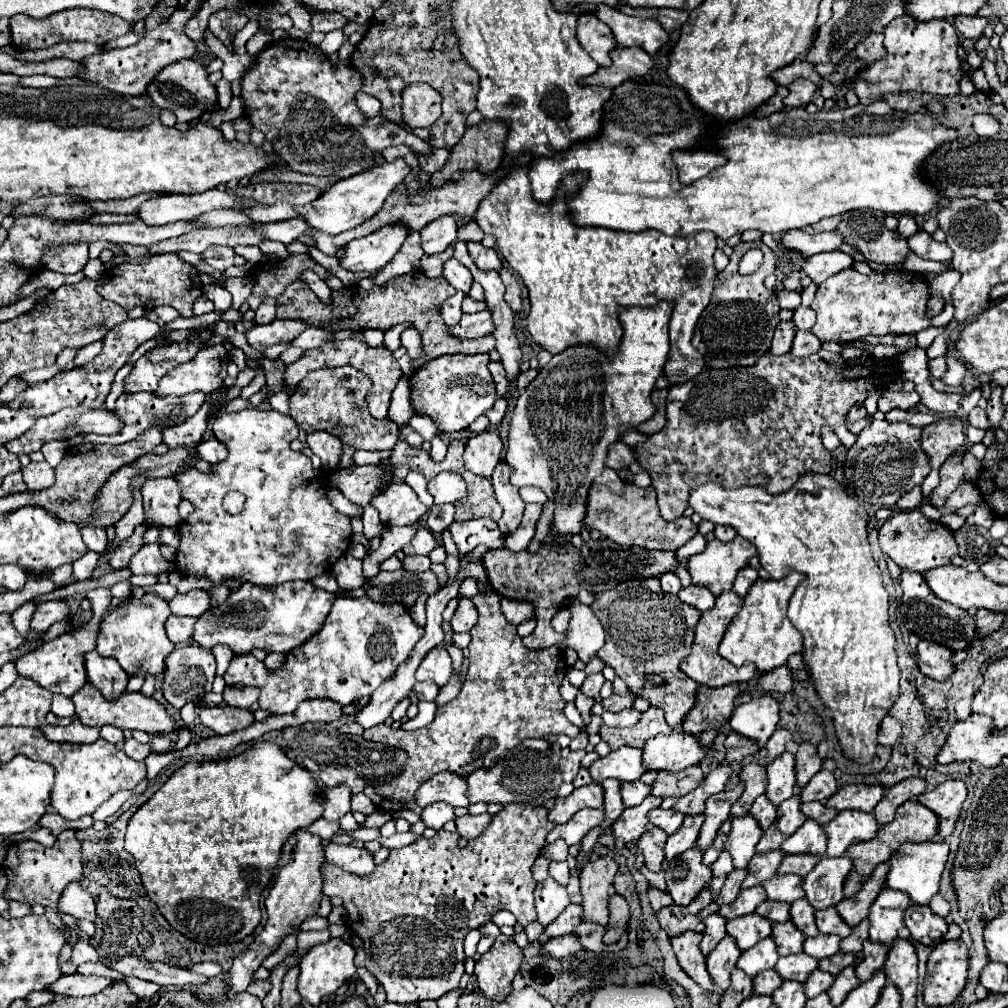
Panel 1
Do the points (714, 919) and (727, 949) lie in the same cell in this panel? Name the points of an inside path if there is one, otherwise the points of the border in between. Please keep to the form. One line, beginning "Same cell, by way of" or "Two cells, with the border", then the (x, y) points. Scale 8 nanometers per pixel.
Two cells, with the border (706, 957), (715, 949), (715, 946), (717, 946), (717, 944), (726, 935)

